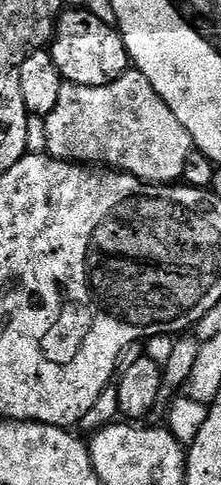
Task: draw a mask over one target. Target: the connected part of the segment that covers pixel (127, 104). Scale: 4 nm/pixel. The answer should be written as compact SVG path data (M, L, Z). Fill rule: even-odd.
M131 68L107 86L71 86L63 84L60 88L60 101L52 112L45 115L46 146L45 153L61 162L97 164L102 168L121 170L142 182L155 184L174 184L186 173L189 156L195 153L194 138L180 120L164 104L164 100L152 88L152 84L136 68Z

